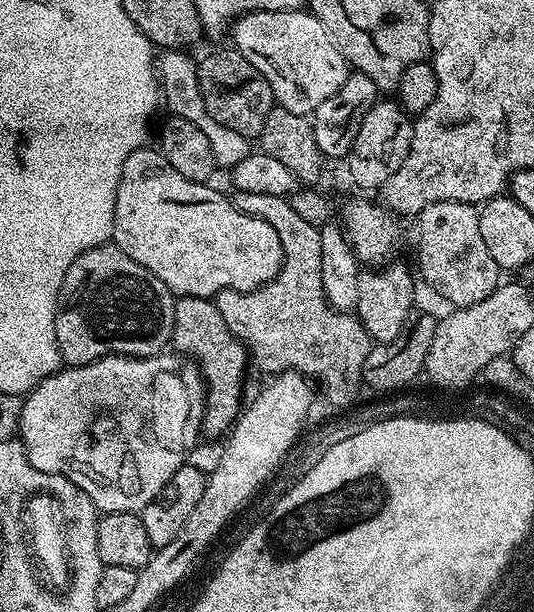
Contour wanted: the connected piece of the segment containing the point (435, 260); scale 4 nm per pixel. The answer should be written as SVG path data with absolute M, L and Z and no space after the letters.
M440 201L439 203L433 203L432 205L428 205L416 217L416 223L418 223L418 267L419 267L419 268L417 267L417 270L420 272L420 275L421 275L420 270L422 270L422 275L424 278L426 278L427 285L430 287L435 287L435 289L438 290L439 293L442 294L443 297L446 298L447 301L451 303L449 306L454 309L457 309L459 307L467 307L468 305L476 305L476 301L484 301L484 297L488 297L500 285L500 278L498 279L498 275L500 275L500 269L496 265L496 261L492 261L492 253L488 253L488 245L484 245L484 237L480 237L480 221L478 220L478 213L479 208L472 203L457 203L456 201Z

